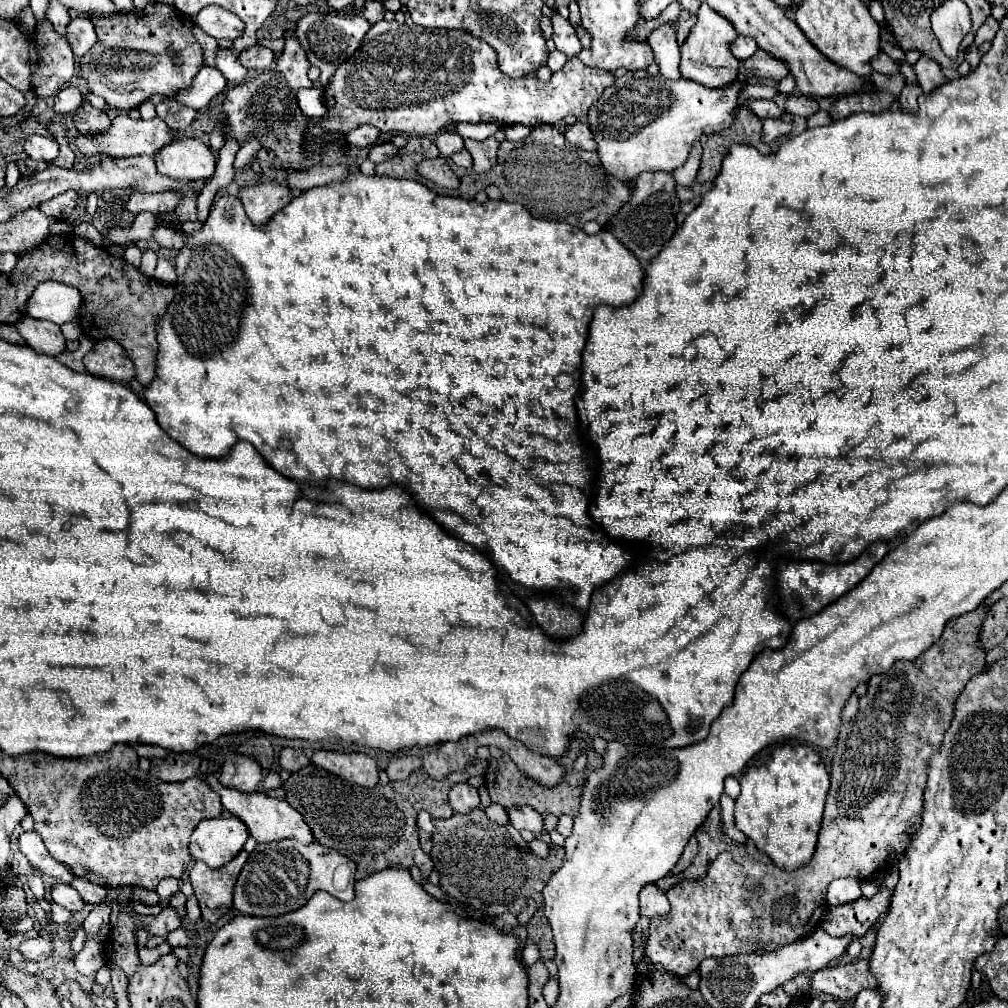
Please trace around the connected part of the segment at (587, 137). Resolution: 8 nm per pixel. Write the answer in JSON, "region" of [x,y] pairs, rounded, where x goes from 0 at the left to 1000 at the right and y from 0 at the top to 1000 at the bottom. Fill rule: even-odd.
{"region":[[[572,119],[568,125],[563,125],[561,137],[563,137],[563,141],[566,141],[566,143],[578,147],[578,149],[590,149],[588,133],[586,133],[582,121],[578,121],[578,119]]]}

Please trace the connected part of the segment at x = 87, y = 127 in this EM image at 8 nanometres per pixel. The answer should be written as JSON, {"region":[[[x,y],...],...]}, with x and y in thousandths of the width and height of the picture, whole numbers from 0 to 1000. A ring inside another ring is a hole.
{"region":[[[84,101],[84,103],[78,105],[78,109],[74,111],[72,119],[74,119],[76,129],[80,133],[86,133],[86,135],[104,133],[106,127],[110,125],[110,117],[106,117],[106,113],[102,113],[100,109],[92,107],[88,101]]]}

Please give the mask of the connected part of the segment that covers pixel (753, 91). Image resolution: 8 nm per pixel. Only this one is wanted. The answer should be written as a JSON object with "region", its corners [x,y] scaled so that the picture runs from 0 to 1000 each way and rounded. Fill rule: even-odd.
{"region":[[[741,83],[733,95],[733,103],[741,103],[745,97],[759,97],[759,99],[767,99],[771,97],[773,91],[765,85],[759,85],[759,83]]]}

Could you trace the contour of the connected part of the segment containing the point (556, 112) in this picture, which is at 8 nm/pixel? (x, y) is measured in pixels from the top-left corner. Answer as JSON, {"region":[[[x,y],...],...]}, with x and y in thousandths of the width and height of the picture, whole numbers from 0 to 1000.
{"region":[[[378,20],[366,28],[354,52],[334,67],[332,75],[322,85],[320,95],[324,113],[318,117],[318,125],[326,131],[344,133],[354,125],[368,123],[376,127],[376,131],[404,135],[428,135],[449,121],[493,121],[497,125],[551,125],[564,113],[572,117],[582,117],[584,107],[608,81],[608,71],[584,67],[572,56],[564,58],[563,63],[555,71],[549,71],[543,81],[525,75],[503,77],[503,73],[495,69],[491,50],[487,50],[487,46],[483,46],[483,42],[479,42],[477,38],[463,34],[463,30],[424,30],[414,24],[404,26]]]}

